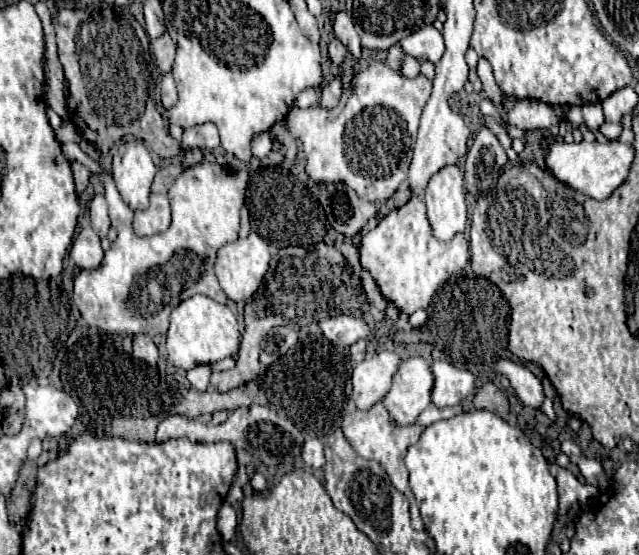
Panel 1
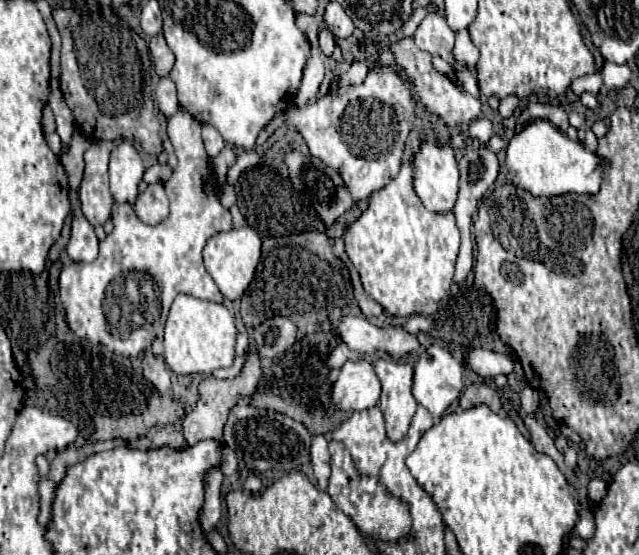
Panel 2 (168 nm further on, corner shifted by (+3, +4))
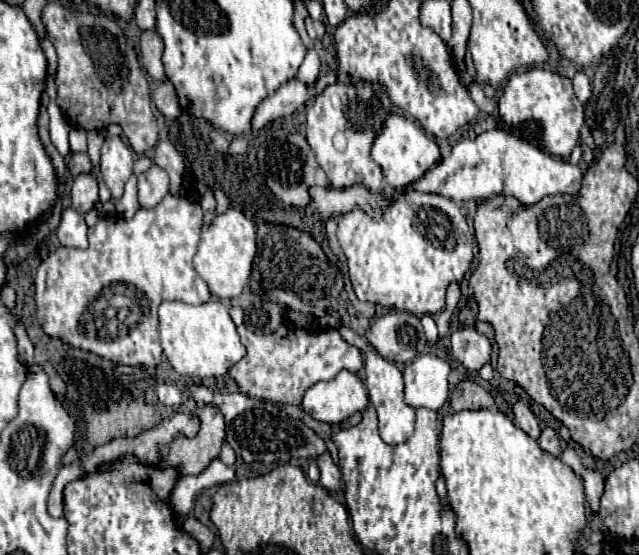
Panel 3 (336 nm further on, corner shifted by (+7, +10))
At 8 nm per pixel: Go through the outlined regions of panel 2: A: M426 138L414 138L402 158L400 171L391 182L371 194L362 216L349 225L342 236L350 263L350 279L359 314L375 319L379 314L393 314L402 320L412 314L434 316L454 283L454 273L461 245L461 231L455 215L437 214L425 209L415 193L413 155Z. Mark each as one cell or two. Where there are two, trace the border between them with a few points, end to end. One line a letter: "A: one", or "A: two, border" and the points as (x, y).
A: two, border (353, 265), (364, 290), (380, 305), (385, 313)

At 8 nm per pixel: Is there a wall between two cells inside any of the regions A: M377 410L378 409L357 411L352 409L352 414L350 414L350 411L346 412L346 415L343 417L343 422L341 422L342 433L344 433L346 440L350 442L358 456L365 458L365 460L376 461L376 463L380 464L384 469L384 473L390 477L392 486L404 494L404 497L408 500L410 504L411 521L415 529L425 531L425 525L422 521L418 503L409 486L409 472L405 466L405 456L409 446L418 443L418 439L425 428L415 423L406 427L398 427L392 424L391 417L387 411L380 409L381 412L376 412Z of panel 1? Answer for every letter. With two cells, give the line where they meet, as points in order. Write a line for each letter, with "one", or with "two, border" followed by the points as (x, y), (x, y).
A: one

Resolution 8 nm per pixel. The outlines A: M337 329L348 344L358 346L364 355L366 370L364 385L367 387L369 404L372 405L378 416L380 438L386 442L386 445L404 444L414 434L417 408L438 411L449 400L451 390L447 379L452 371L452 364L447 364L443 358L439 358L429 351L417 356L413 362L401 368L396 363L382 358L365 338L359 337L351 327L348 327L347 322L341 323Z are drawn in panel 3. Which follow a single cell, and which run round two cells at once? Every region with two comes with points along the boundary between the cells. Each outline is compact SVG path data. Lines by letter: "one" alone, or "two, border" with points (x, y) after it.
A: two, border (402, 368), (403, 399), (415, 409)

